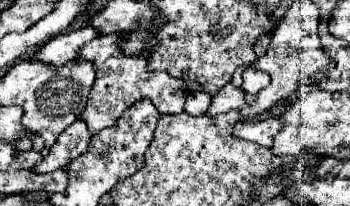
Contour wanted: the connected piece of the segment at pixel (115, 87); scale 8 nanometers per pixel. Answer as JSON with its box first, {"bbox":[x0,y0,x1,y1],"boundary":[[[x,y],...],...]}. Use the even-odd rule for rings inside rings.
{"bbox":[78,33,188,135],"boundary":[[[124,33],[98,35],[94,41],[86,43],[78,55],[80,59],[92,61],[96,67],[96,81],[88,95],[86,109],[80,115],[80,119],[88,125],[90,135],[96,135],[98,131],[102,131],[106,127],[112,127],[118,121],[118,117],[122,115],[122,111],[126,111],[130,105],[134,105],[140,99],[150,99],[160,113],[182,113],[184,111],[184,101],[186,101],[186,93],[188,93],[186,83],[178,77],[172,79],[168,73],[146,69],[146,61],[150,59],[150,51],[154,51],[156,41],[148,39],[146,49],[142,49],[136,55],[126,55],[120,49],[122,37],[126,37],[126,35]]]}

